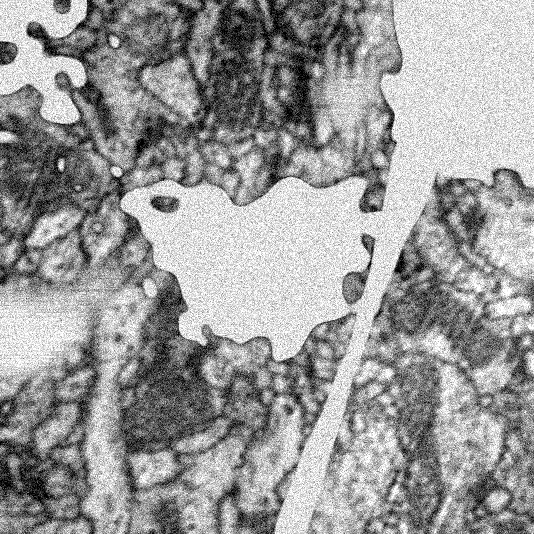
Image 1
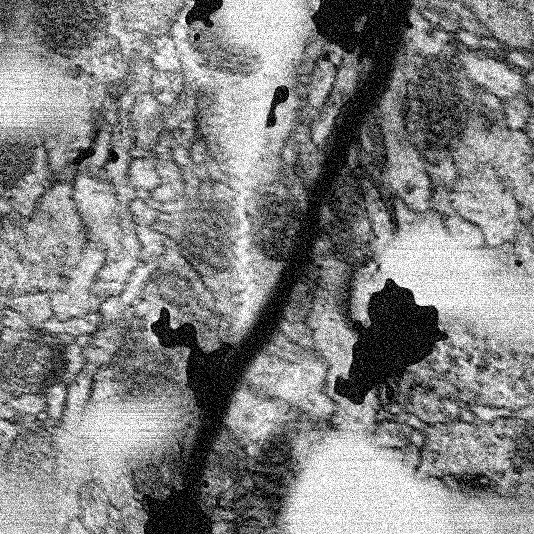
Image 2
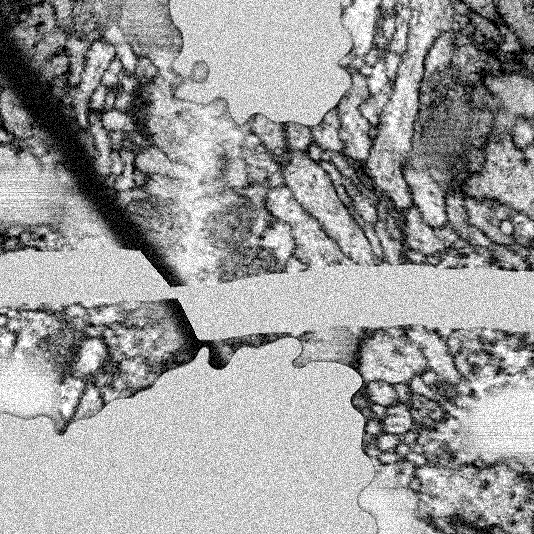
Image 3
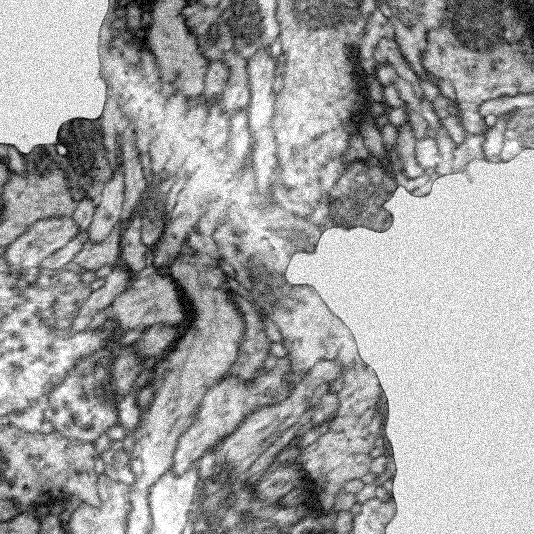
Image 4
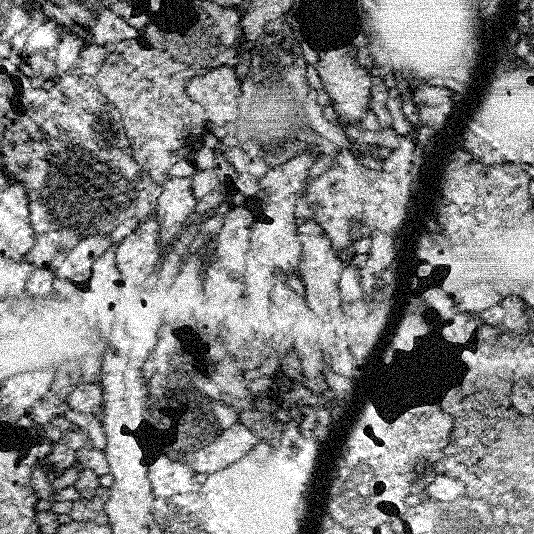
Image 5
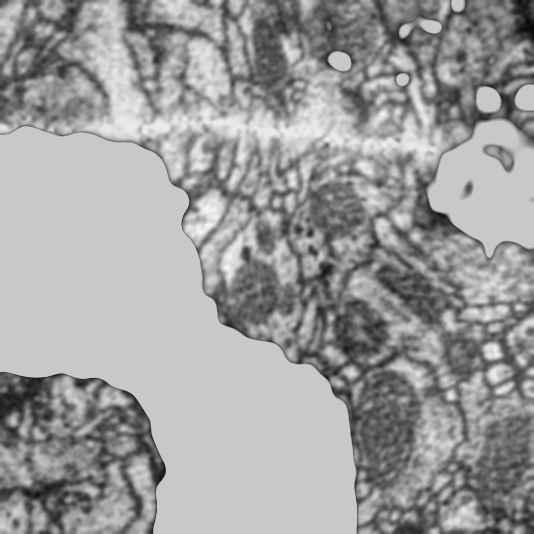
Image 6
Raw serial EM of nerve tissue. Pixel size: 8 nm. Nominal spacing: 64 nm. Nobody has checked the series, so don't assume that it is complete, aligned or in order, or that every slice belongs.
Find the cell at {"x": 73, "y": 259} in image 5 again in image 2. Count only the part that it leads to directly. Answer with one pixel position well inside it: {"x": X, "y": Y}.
{"x": 405, "y": 172}

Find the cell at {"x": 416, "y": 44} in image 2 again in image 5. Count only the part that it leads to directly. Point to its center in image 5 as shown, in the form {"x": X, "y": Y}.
{"x": 66, "y": 144}

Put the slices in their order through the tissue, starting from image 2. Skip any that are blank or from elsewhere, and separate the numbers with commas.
2, 4, 3, 6, 1, 5

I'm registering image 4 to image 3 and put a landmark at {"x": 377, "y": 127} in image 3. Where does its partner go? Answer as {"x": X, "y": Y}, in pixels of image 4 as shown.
{"x": 141, "y": 151}

